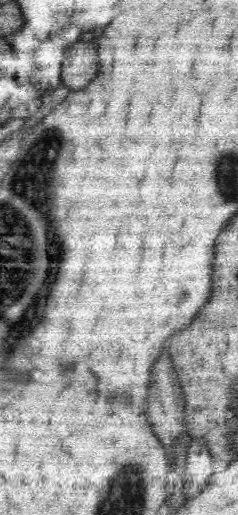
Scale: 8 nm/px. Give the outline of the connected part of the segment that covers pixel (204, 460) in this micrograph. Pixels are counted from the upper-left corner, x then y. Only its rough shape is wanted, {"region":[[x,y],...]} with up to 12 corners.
{"region":[[192,439],[185,460],[189,499],[210,484],[213,459]]}

